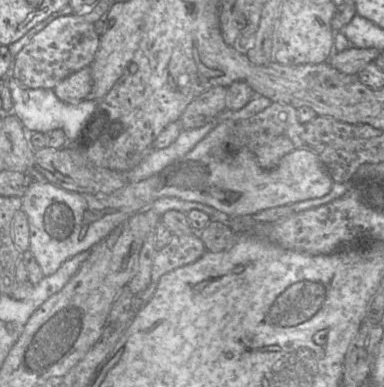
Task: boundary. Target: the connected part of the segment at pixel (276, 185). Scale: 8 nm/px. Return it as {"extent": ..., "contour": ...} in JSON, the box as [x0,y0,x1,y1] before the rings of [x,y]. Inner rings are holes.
{"extent":[22,122,334,275],"contour":[[[221,122],[181,159],[150,178],[128,183],[109,195],[71,192],[47,181],[33,180],[22,196],[22,210],[30,229],[29,250],[43,275],[54,274],[68,259],[90,251],[121,223],[161,198],[198,202],[229,217],[241,217],[321,198],[331,191],[334,181],[319,157],[309,150],[296,149],[288,153],[273,170],[262,169],[247,148],[230,151],[228,137],[233,133],[236,122]]]}

